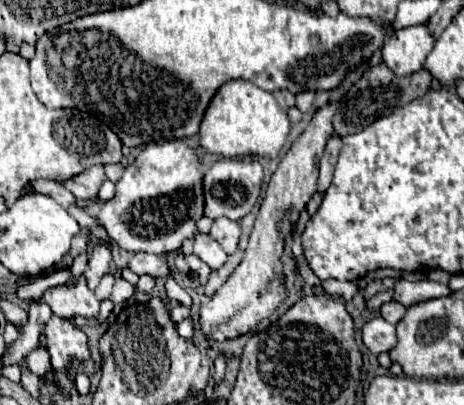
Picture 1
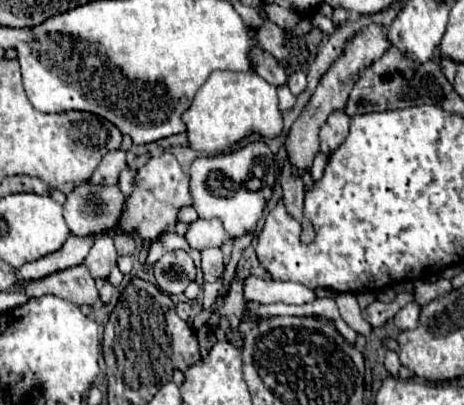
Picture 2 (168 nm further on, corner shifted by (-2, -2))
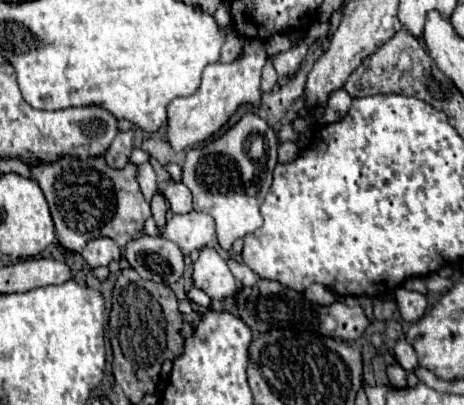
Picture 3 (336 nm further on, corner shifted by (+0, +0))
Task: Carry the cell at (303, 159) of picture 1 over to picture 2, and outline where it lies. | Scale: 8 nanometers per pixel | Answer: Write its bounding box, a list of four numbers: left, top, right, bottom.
[285,24,389,176]

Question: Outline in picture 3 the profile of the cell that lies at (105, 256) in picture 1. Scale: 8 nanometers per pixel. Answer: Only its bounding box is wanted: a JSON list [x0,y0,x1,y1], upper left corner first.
[81,238,121,268]

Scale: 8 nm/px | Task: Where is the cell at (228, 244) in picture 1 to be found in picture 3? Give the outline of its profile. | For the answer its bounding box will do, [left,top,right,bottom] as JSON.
[161,210,215,254]

